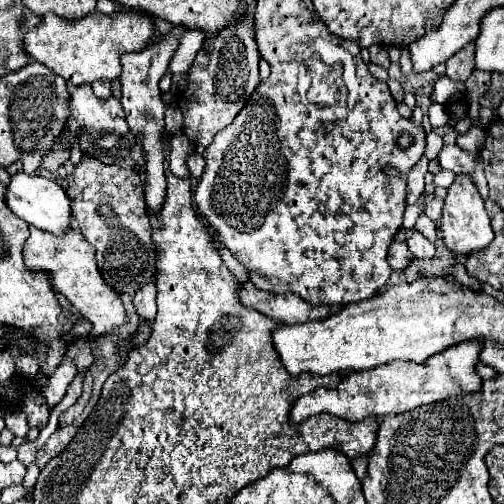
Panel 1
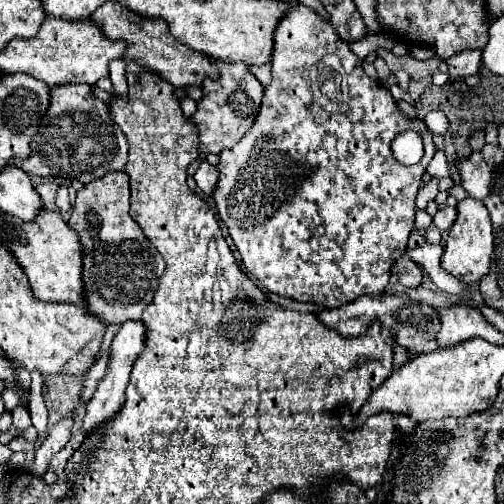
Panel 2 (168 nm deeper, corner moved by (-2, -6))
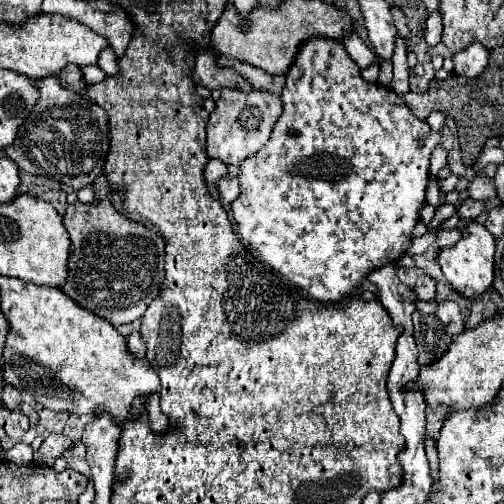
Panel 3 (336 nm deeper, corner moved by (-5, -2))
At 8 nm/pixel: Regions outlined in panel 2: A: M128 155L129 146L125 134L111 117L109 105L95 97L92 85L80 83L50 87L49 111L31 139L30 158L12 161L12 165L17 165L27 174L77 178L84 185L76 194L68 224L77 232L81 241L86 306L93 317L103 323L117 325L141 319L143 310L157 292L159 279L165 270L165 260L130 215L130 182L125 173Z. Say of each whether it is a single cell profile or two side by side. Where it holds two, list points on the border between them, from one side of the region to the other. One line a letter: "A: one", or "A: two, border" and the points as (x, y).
A: two, border (124, 169), (110, 170), (84, 185)

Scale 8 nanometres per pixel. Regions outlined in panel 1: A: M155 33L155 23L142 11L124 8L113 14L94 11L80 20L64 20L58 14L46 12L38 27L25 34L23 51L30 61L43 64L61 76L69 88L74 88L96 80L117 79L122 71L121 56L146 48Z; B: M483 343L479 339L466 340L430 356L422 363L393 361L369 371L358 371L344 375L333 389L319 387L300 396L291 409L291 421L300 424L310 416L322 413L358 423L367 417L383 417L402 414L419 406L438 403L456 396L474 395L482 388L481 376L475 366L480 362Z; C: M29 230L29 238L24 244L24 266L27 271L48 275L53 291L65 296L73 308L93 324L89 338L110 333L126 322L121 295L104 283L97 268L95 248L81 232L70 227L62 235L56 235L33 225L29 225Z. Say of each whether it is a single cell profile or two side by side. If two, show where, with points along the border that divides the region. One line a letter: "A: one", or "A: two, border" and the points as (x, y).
A: one
B: one
C: one

